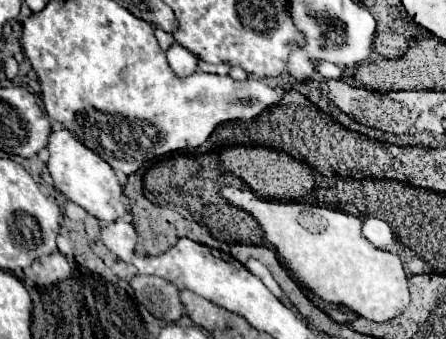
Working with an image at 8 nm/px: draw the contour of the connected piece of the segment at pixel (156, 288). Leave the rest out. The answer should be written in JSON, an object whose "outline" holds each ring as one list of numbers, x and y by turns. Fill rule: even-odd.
{"outline":[[135,275,131,287,137,301,141,301,157,319,177,321,181,317,179,289,171,281,155,275]]}

